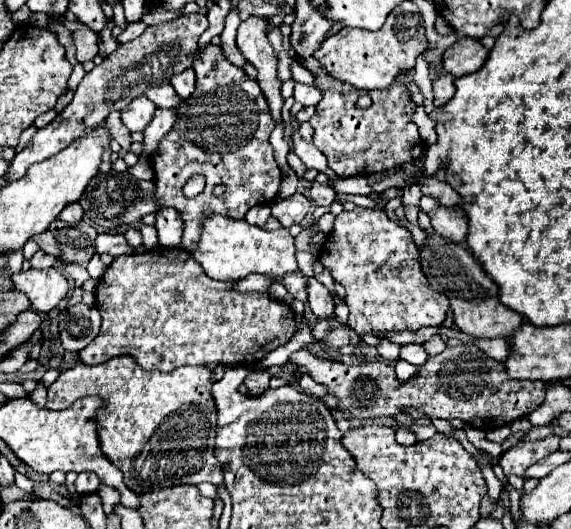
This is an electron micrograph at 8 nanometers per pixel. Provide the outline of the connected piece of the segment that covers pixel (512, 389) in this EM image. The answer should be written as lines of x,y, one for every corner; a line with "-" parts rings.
456,345
456,347
446,347
440,355
430,357
422,367
418,367
418,373
408,379
406,383
400,383
396,379
394,367
376,361
376,363
366,363
366,365
344,365
338,361
320,361
312,357
308,351
296,351
290,355
292,361
298,363
298,367
308,369
310,377
314,377
318,383
328,387
328,393
340,399
340,411
358,419
374,419
374,417
392,417
400,413
406,407
422,409
430,419
462,419
474,429
498,429
504,425
510,425
516,419
522,419
530,415
538,405
544,401
546,395
546,385
542,381
522,381
522,379
510,379
504,373
504,365
490,359
484,351
480,351
476,345

